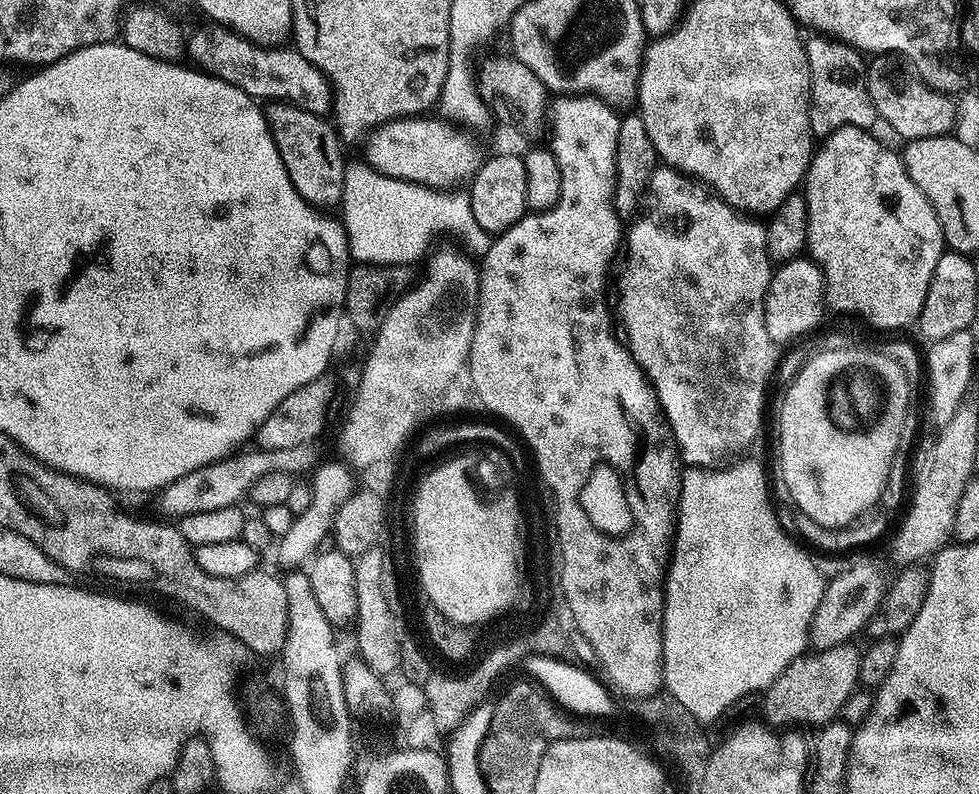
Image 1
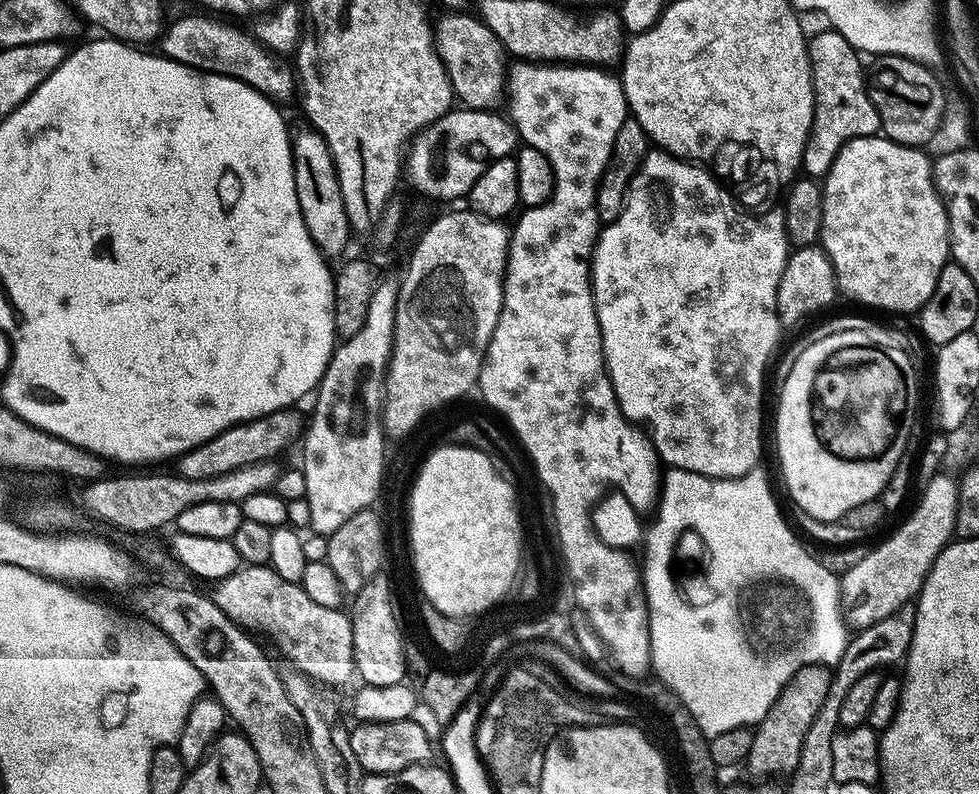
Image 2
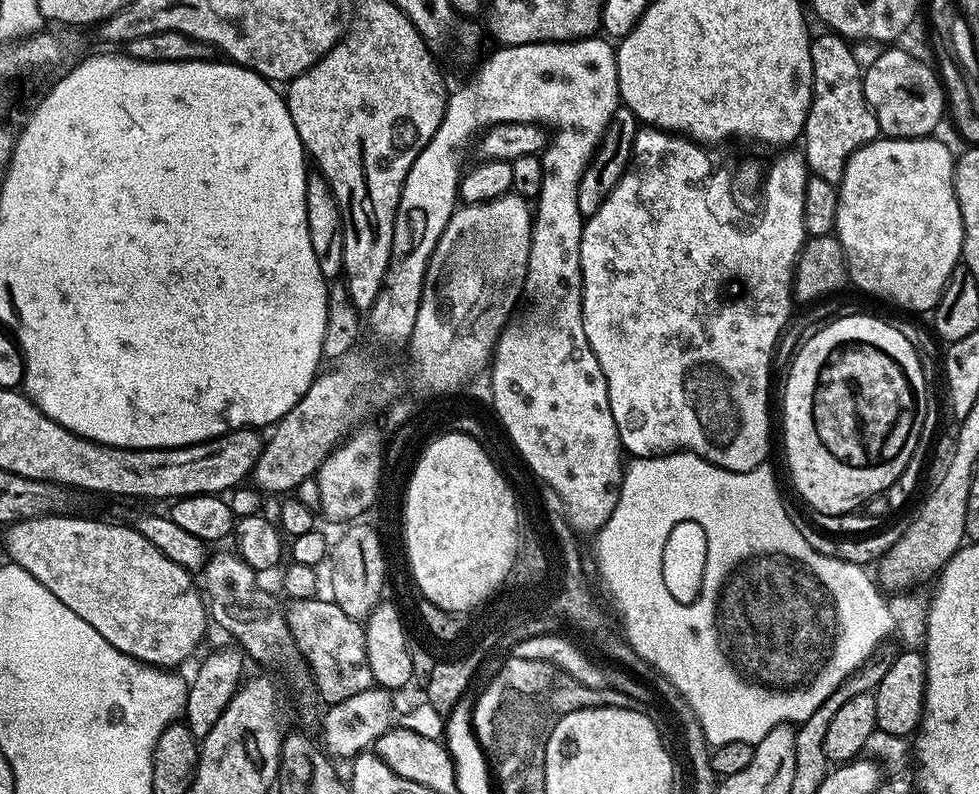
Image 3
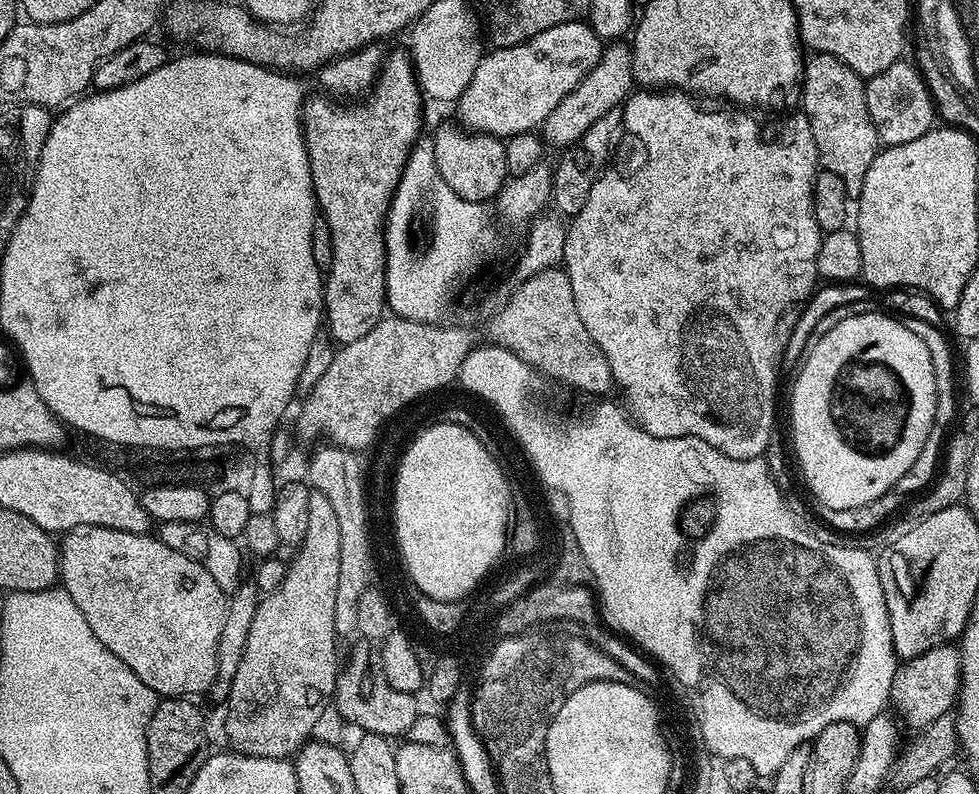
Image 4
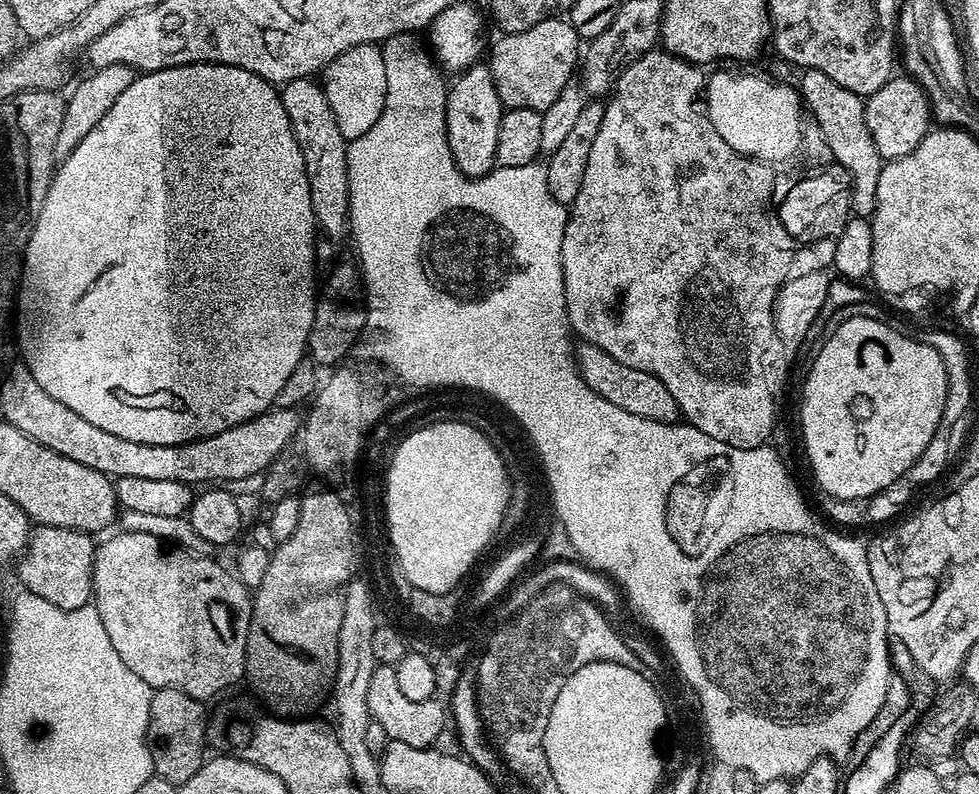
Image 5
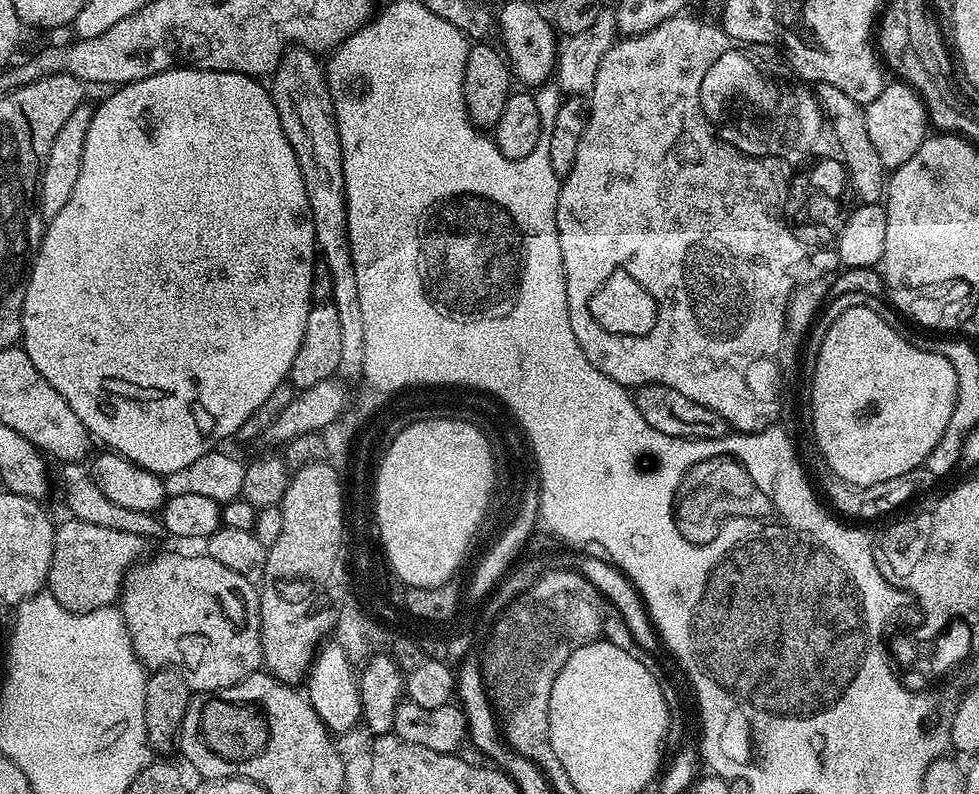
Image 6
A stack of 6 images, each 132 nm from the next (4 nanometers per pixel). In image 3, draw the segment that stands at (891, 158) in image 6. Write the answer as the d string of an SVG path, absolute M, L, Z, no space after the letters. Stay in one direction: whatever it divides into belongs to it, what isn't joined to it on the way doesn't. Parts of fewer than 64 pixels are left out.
M888 46L884 53L873 62L872 68L865 67L864 73L864 97L872 112L878 118L878 126L885 137L893 140L918 140L928 138L940 124L940 119L946 116L946 97L944 85L941 84L939 75L934 71L930 63L923 64L912 52L907 52L900 46Z

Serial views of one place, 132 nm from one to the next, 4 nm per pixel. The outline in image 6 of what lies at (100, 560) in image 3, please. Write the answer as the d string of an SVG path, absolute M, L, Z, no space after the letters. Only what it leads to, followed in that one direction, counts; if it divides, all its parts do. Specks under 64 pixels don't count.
M207 554L150 556L129 568L118 601L134 654L145 669L174 668L193 693L222 690L261 671L257 585Z

